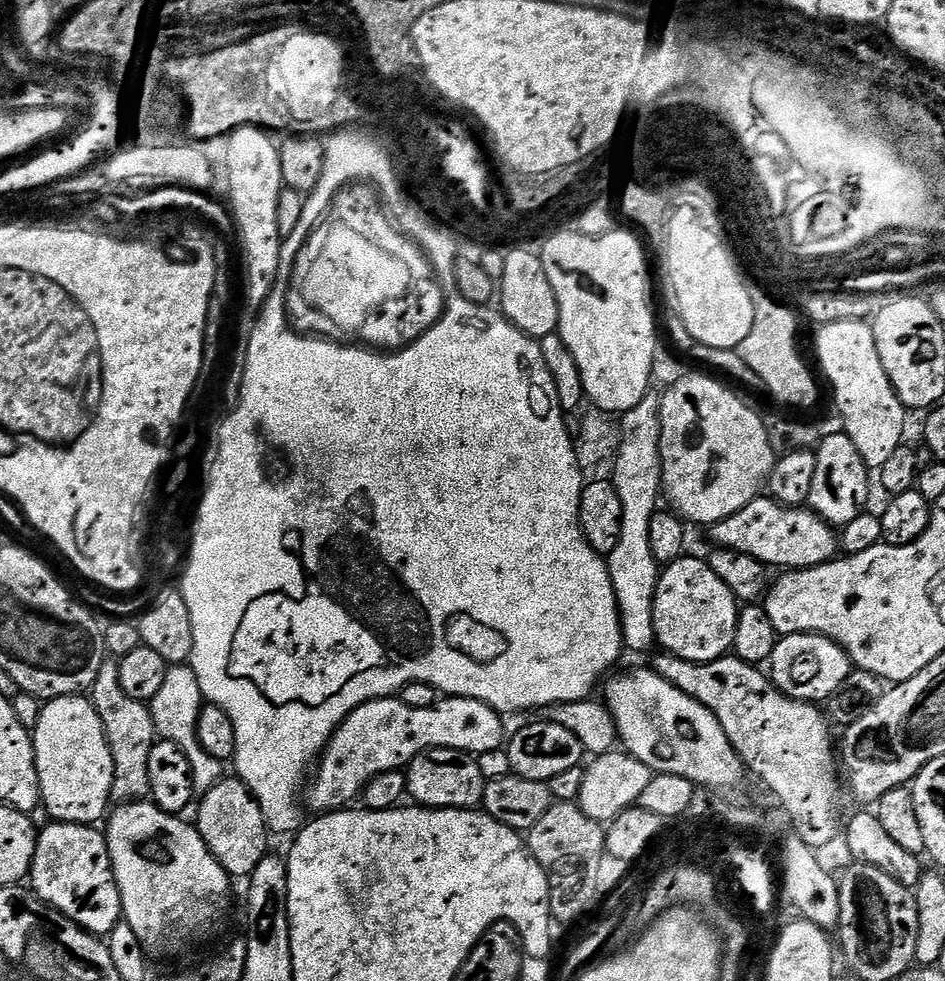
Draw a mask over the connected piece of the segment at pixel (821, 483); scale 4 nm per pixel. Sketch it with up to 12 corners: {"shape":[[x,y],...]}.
{"shape":[[848,433],[815,454],[807,507],[845,526],[865,511],[870,469]]}

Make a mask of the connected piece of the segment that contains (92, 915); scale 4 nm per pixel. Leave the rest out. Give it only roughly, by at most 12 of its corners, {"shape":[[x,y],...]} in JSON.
{"shape":[[99,827],[39,829],[30,888],[93,936],[121,923]]}

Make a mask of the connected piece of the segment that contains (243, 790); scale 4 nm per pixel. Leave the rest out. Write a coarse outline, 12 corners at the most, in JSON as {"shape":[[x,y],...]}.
{"shape":[[239,778],[199,797],[194,827],[229,877],[269,855],[258,802]]}

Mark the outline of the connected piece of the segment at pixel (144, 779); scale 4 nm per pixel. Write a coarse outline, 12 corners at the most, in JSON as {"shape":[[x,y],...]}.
{"shape":[[105,659],[90,699],[114,758],[111,803],[149,795],[151,707]]}

